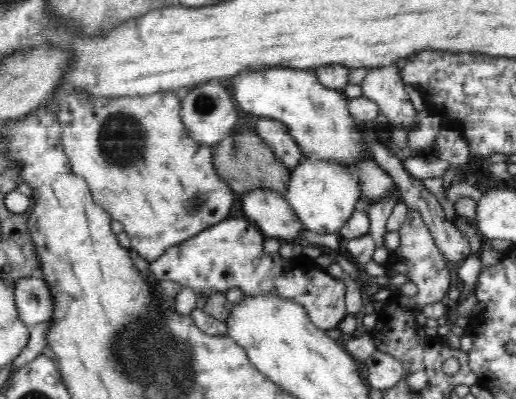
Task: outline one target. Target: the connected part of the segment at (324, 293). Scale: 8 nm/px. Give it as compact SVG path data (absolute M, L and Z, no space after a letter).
M227 219L221 221L215 226L209 227L207 230L200 232L198 235L185 240L183 244L172 245L159 259L152 260L150 271L155 274L155 279L161 281L173 281L181 284L182 287L190 287L197 297L210 297L213 293L227 293L229 289L241 289L247 294L266 294L274 292L281 296L287 296L291 300L295 300L307 310L310 320L321 330L337 328L343 318L348 315L345 311L345 285L342 279L336 279L331 276L328 271L320 268L309 267L309 270L303 270L300 265L295 265L293 261L293 269L286 268L277 255L269 255L264 251L264 243L266 237L262 232L247 221L247 219Z

